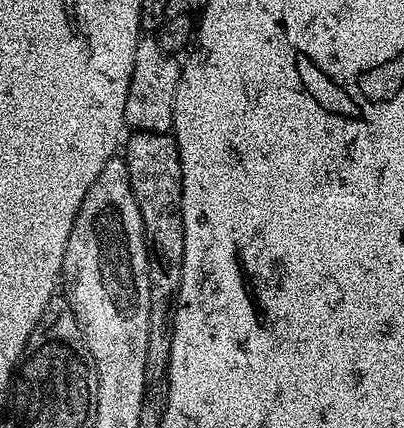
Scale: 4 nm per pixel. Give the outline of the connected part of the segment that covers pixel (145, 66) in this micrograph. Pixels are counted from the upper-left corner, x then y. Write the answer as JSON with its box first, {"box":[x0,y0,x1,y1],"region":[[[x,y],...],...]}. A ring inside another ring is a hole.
{"box":[124,35,182,133],"region":[[[153,35],[141,37],[136,46],[136,62],[132,66],[132,82],[128,86],[128,98],[124,102],[126,124],[134,132],[169,133],[174,126],[174,99],[178,79],[182,76],[179,61],[165,52]]]}

